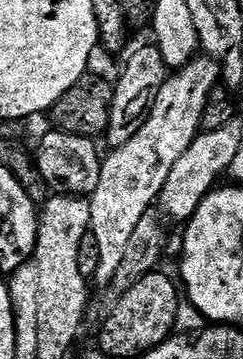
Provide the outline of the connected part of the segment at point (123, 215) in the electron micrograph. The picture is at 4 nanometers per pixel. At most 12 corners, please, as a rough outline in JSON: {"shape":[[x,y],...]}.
{"shape":[[214,58],[157,92],[145,124],[102,159],[89,196],[105,288],[133,228],[201,133]]}

